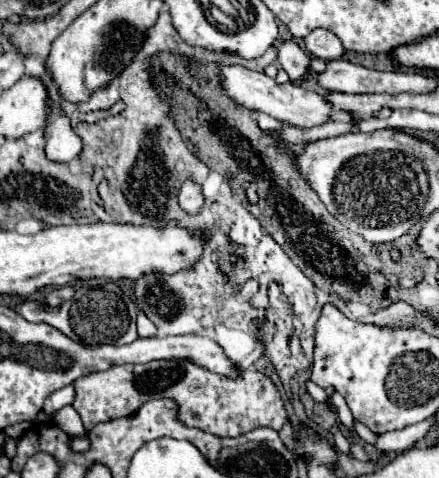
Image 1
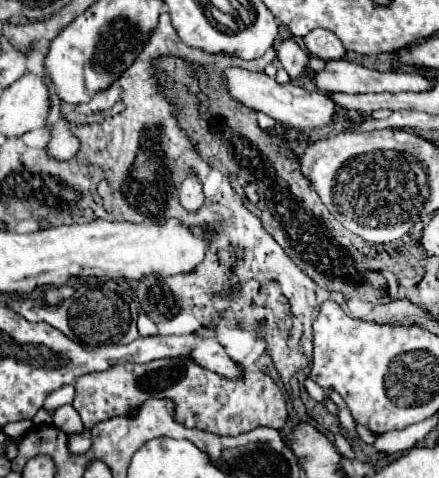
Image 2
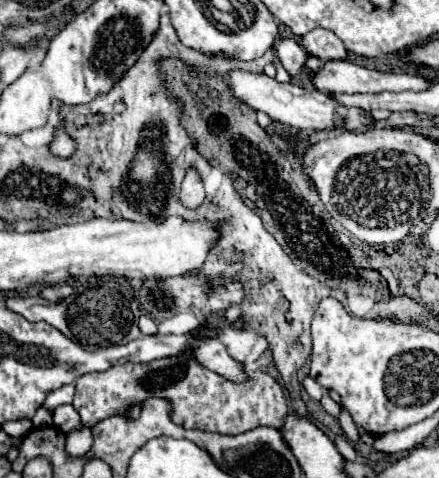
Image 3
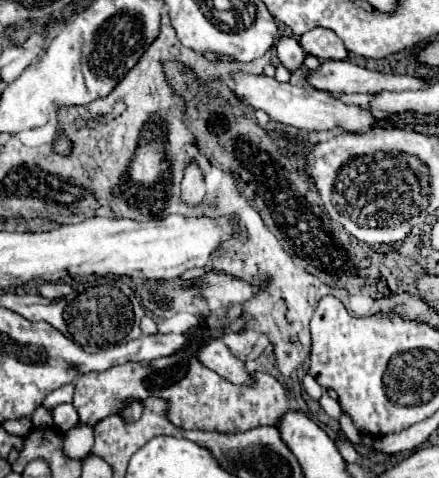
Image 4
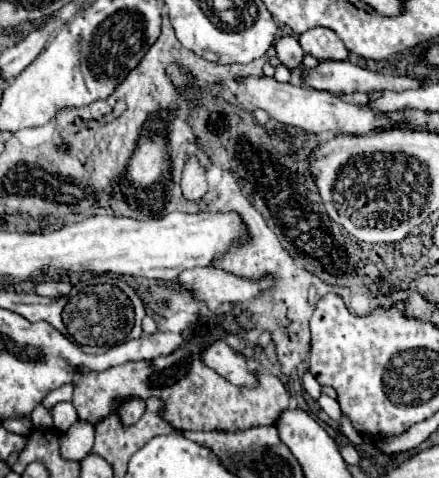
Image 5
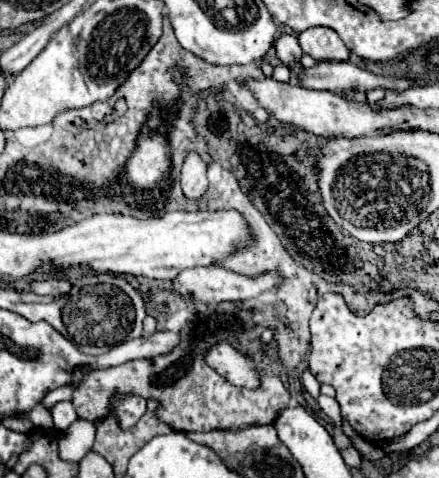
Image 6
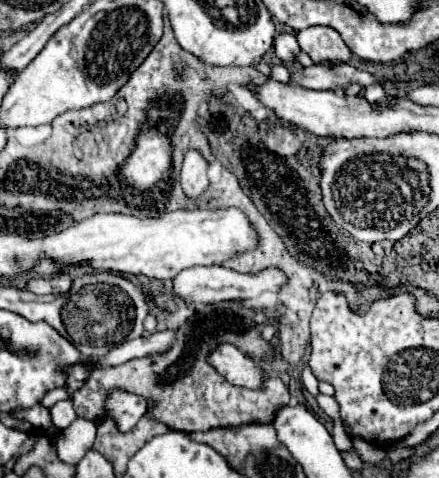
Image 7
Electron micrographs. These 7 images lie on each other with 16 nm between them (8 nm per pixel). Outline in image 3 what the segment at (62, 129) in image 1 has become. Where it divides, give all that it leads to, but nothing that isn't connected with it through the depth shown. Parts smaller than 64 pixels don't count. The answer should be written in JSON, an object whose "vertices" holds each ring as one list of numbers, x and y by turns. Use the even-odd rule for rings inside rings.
{"vertices":[[58,124,58,128,56,128,56,136,54,136,50,148,52,148,52,154,62,156,62,158,68,158,68,156,72,156,74,148,76,148,76,142,74,142,74,140,66,134,66,130]]}

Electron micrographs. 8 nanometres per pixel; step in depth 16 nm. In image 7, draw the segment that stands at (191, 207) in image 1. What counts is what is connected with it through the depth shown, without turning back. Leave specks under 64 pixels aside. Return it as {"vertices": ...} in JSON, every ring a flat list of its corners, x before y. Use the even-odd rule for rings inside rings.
{"vertices":[[188,150,182,164,182,188,188,196,200,196,208,188,208,162,198,150]]}

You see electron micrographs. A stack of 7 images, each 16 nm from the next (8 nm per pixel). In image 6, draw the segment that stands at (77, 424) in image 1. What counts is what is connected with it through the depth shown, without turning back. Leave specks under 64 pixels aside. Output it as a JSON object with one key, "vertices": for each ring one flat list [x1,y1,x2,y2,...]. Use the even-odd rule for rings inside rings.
{"vertices":[[58,402,56,406,52,406,50,410,52,414,52,420,54,420,54,426,62,432,66,430,78,416,76,416,76,410,72,406,72,402]]}

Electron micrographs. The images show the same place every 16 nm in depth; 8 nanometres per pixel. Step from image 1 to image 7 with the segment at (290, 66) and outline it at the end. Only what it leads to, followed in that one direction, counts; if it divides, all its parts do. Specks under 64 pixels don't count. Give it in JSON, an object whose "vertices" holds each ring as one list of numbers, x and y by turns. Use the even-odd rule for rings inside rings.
{"vertices":[[280,32,274,38,274,50,282,62,292,62,296,58,296,54,300,52,300,46,292,32]]}

